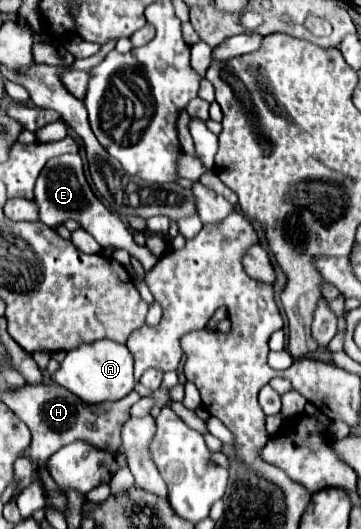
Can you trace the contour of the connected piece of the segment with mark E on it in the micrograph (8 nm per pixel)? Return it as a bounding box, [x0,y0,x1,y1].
[34,154,156,272]

